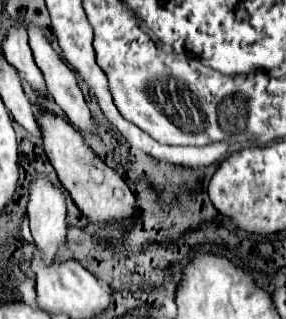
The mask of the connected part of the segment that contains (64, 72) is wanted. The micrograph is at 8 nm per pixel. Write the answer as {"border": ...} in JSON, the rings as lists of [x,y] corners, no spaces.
{"border":[[[29,24],[27,30],[29,30],[29,44],[31,44],[31,50],[33,50],[33,58],[35,58],[35,64],[39,66],[39,70],[43,72],[43,78],[45,78],[45,84],[47,84],[47,92],[49,92],[49,94],[55,98],[55,102],[63,108],[65,116],[69,118],[69,122],[71,122],[75,128],[85,130],[85,132],[87,132],[87,130],[89,130],[89,132],[95,132],[95,130],[93,130],[93,120],[91,120],[89,108],[87,108],[87,104],[85,104],[83,92],[81,92],[81,88],[79,88],[79,84],[77,84],[77,72],[75,72],[71,66],[67,66],[67,64],[59,58],[59,54],[51,48],[51,44],[49,44],[49,40],[47,40],[47,36],[45,36],[45,32],[43,32],[41,26]]]}

